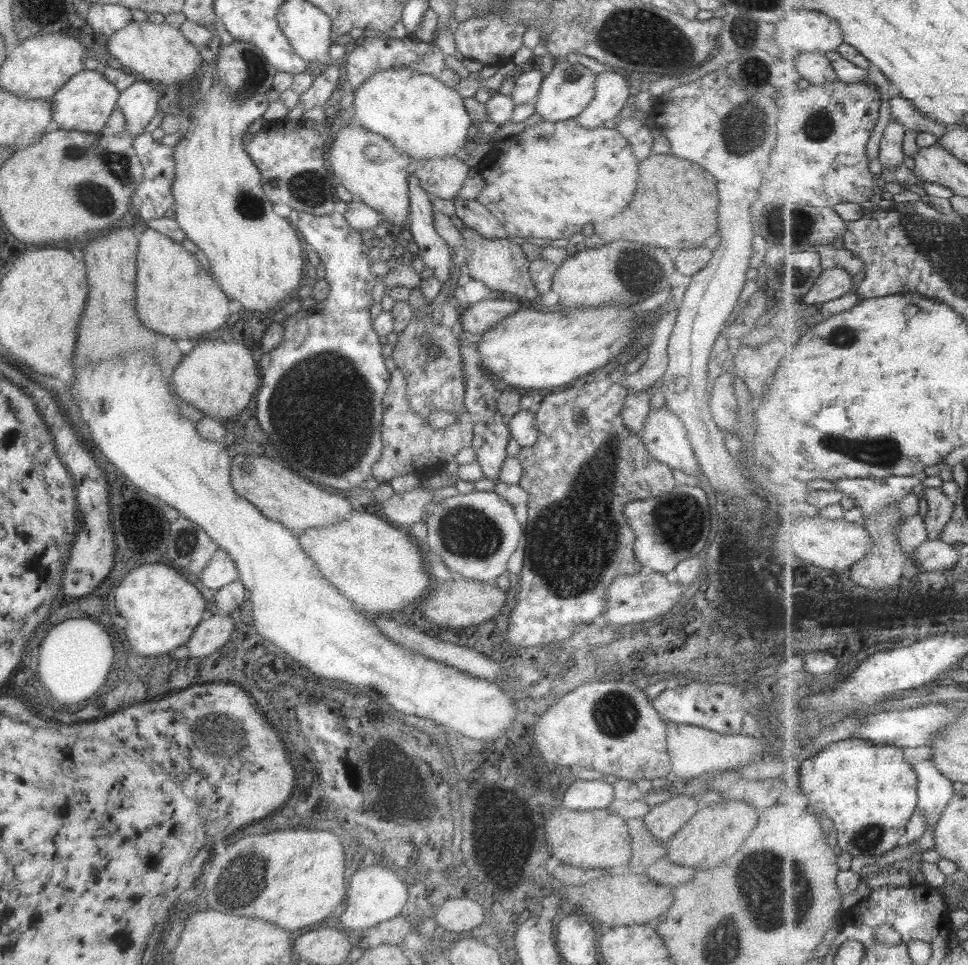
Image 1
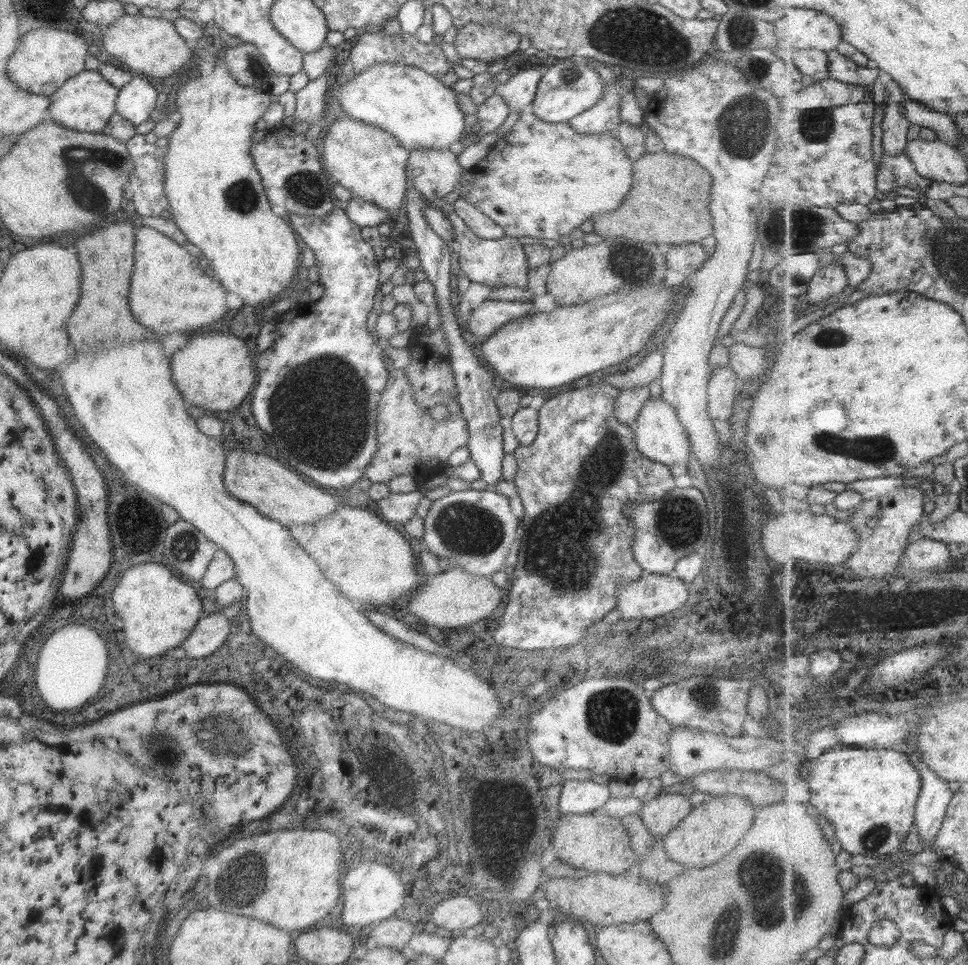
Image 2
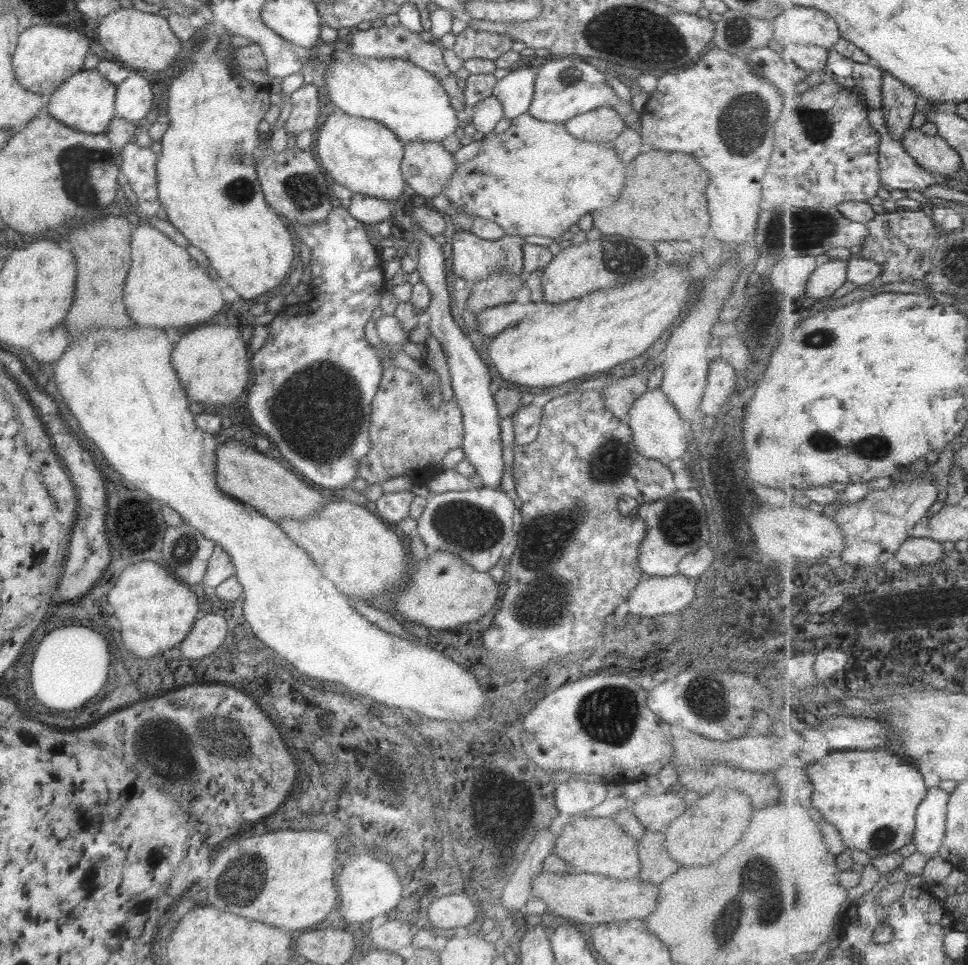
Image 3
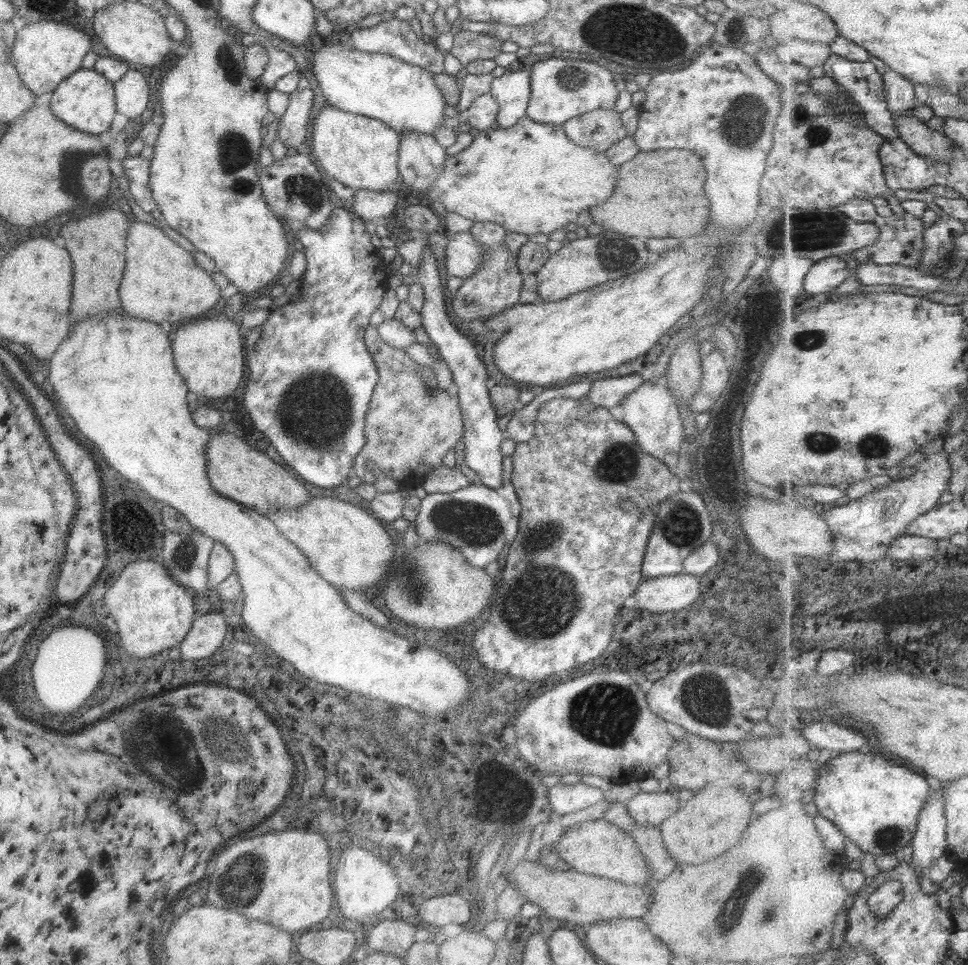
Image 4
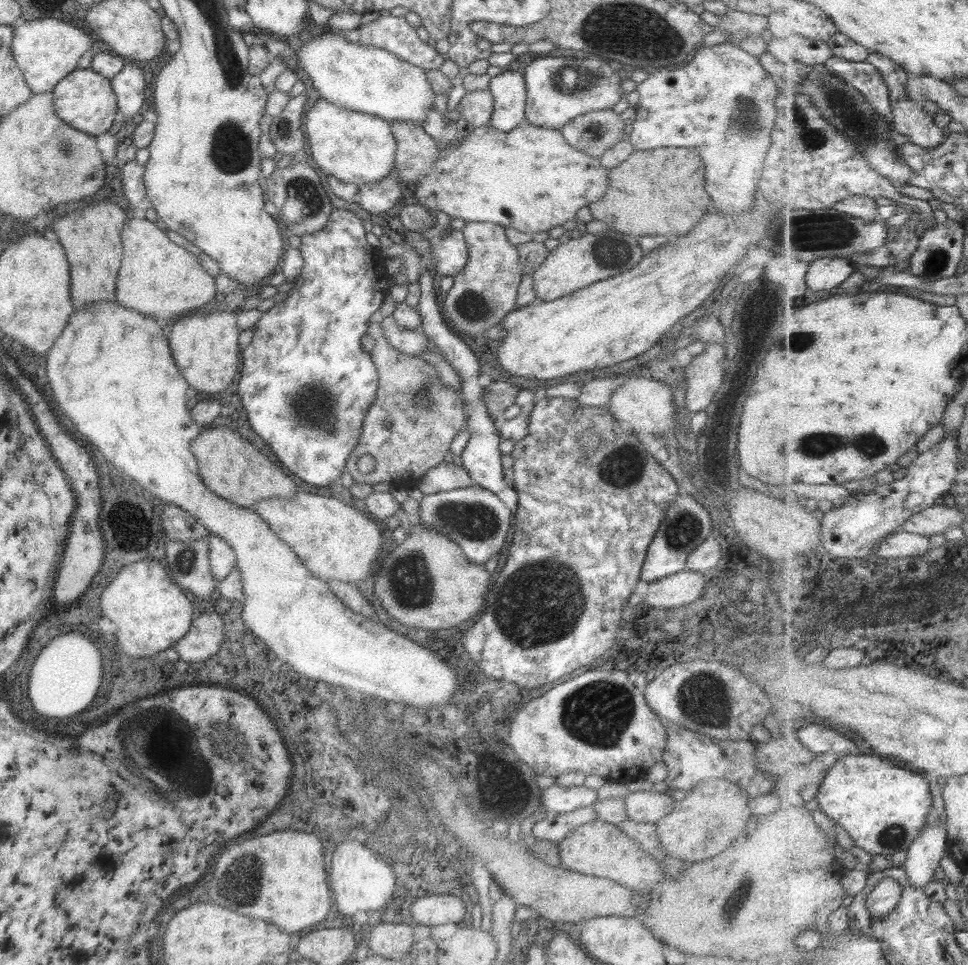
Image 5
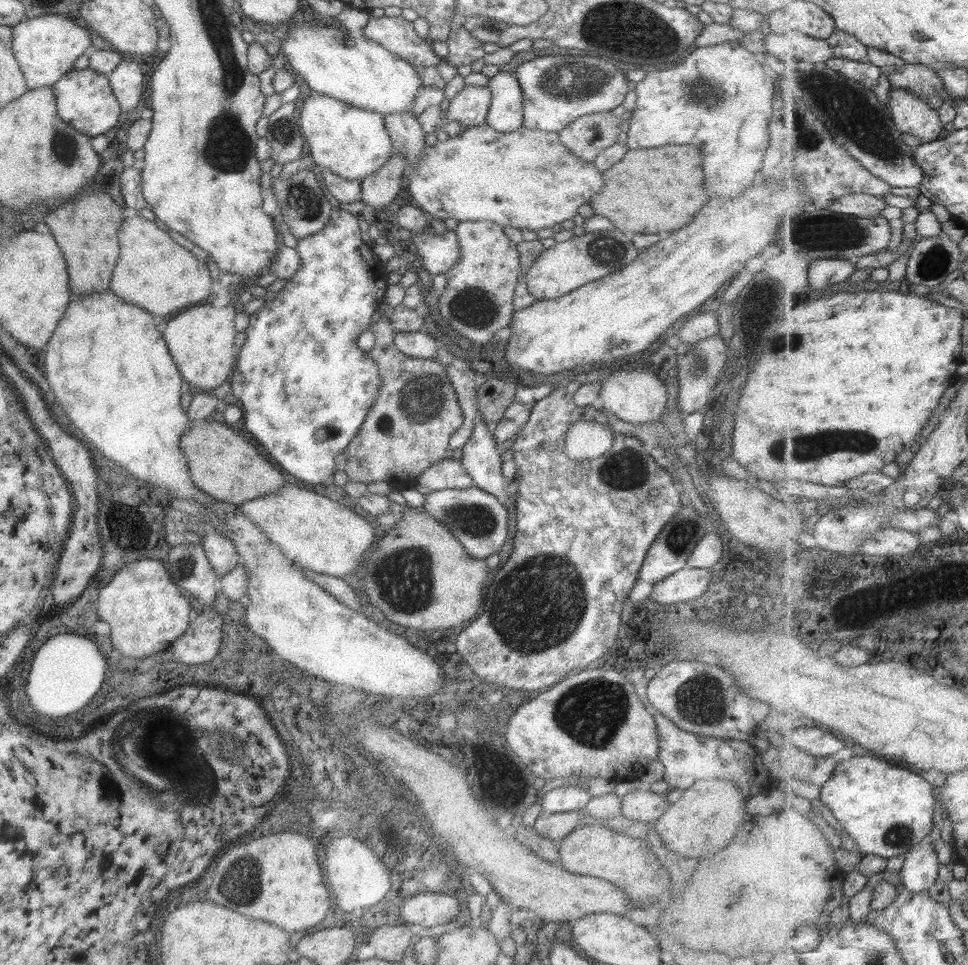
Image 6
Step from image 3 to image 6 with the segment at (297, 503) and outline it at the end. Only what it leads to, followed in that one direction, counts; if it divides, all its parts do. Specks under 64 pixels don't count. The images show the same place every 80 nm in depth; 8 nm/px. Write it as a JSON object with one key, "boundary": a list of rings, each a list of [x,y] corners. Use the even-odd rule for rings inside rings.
{"boundary":[[[211,419],[192,422],[191,428],[180,438],[179,450],[185,455],[193,484],[218,502],[237,507],[253,498],[275,494],[287,483],[283,475],[257,453],[254,444],[223,422]]]}

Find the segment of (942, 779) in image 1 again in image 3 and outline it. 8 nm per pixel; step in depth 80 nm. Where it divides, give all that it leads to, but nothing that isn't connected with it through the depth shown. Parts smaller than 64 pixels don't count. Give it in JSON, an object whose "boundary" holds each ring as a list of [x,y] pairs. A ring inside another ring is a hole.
{"boundary":[[[941,786],[928,787],[928,796],[918,806],[916,814],[915,844],[918,853],[933,858],[939,854],[948,825],[950,793]]]}

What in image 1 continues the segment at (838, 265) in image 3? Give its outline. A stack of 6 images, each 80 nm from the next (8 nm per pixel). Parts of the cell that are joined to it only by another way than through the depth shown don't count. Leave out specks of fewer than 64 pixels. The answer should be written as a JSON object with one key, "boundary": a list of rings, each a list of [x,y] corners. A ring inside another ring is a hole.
{"boundary":[[[844,268],[824,269],[802,300],[813,306],[844,297],[853,288],[853,275]]]}

